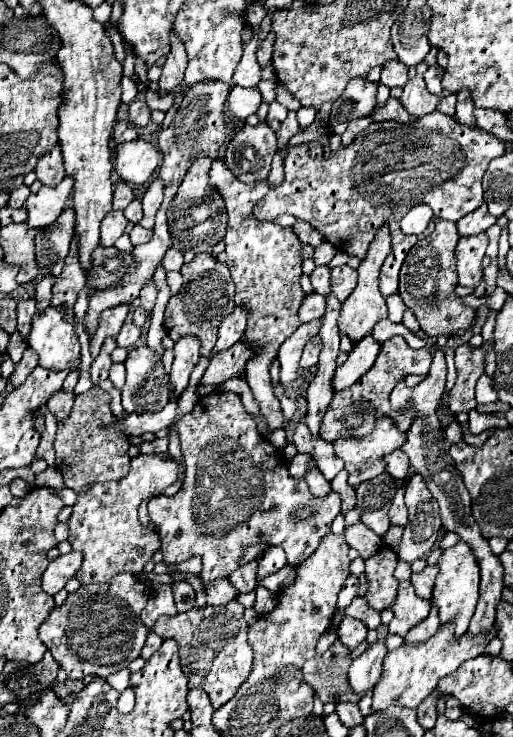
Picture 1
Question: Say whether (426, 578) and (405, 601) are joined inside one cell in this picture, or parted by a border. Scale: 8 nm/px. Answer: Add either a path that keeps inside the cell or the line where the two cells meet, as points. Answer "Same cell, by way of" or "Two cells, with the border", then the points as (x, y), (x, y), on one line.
Two cells, with the border (411, 580), (415, 588), (415, 593), (420, 598), (431, 601)

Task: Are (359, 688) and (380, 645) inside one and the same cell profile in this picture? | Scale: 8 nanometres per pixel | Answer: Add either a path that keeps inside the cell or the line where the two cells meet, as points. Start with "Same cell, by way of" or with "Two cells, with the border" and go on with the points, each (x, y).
Same cell, by way of (361, 677)

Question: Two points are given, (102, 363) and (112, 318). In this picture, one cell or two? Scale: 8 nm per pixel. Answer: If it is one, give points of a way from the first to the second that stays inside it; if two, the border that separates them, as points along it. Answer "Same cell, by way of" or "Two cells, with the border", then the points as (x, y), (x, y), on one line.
Two cells, with the border (96, 358), (99, 356), (104, 340), (109, 339), (109, 337), (116, 339)

